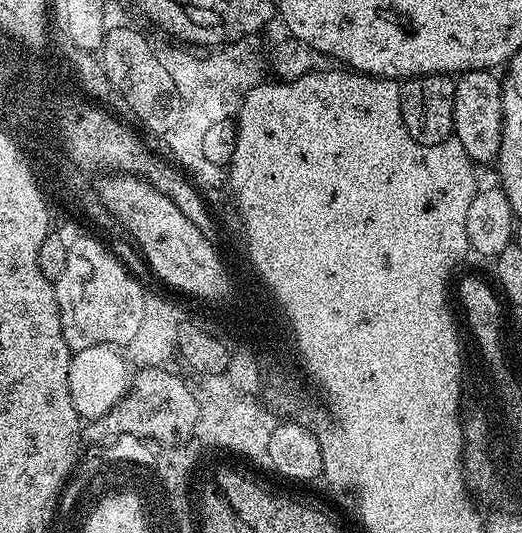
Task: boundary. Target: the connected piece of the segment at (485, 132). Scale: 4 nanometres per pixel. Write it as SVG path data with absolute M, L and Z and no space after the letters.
M493 70L464 71L457 76L454 84L454 108L452 121L453 138L464 145L464 153L468 153L470 162L493 164L498 157L500 141L502 140L502 80Z

